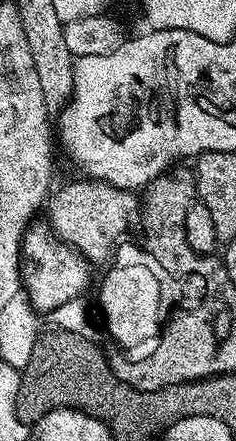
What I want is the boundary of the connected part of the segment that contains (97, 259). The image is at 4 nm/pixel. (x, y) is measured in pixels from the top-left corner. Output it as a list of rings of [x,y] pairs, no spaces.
[[[78,180],[82,181],[74,181],[63,189],[55,188],[49,194],[44,206],[44,217],[52,232],[74,252],[85,257],[91,266],[105,266],[111,260],[116,246],[125,238],[122,236],[126,228],[133,221],[135,224],[140,213],[140,201],[129,189],[121,189],[103,181]]]

